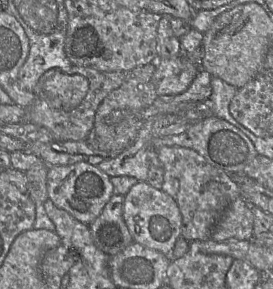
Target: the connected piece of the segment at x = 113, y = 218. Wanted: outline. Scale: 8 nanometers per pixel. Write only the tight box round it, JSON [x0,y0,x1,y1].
[89,193,134,255]

